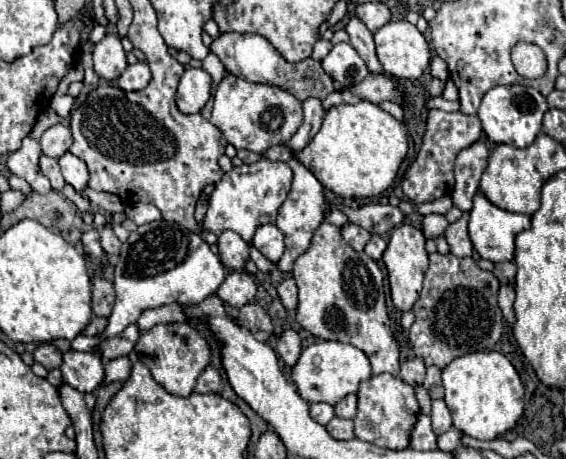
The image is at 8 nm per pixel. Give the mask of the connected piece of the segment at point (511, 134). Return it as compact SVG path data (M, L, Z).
M509 85L509 87L493 87L491 91L487 91L481 105L479 105L477 115L483 123L483 131L489 141L513 145L517 149L525 149L539 135L541 119L547 109L549 109L549 105L537 89L523 87L523 85Z

